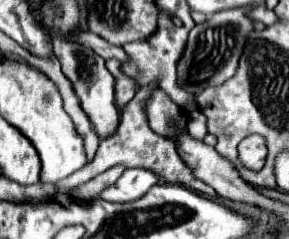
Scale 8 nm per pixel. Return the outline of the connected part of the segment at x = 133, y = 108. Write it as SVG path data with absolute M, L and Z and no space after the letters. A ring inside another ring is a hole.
M150 83L150 85L144 85L138 89L138 93L134 95L134 99L130 103L126 103L126 107L122 109L122 119L120 119L120 125L116 129L116 133L112 133L110 137L104 137L100 141L100 147L94 155L94 159L80 171L72 173L72 177L68 177L66 181L60 181L56 183L58 185L58 191L62 193L64 189L72 189L72 187L78 187L82 185L84 181L90 181L94 179L96 175L104 173L106 169L118 165L118 163L132 163L132 167L144 167L144 169L150 169L154 171L158 177L162 177L166 183L180 183L180 185L188 185L190 189L196 189L198 193L204 193L206 197L218 197L218 193L202 183L200 179L192 177L192 171L184 165L184 161L180 159L180 155L176 153L176 147L172 145L170 139L164 139L160 137L158 133L154 133L148 125L148 115L144 111L144 105L148 101L148 97L158 89L158 83Z

